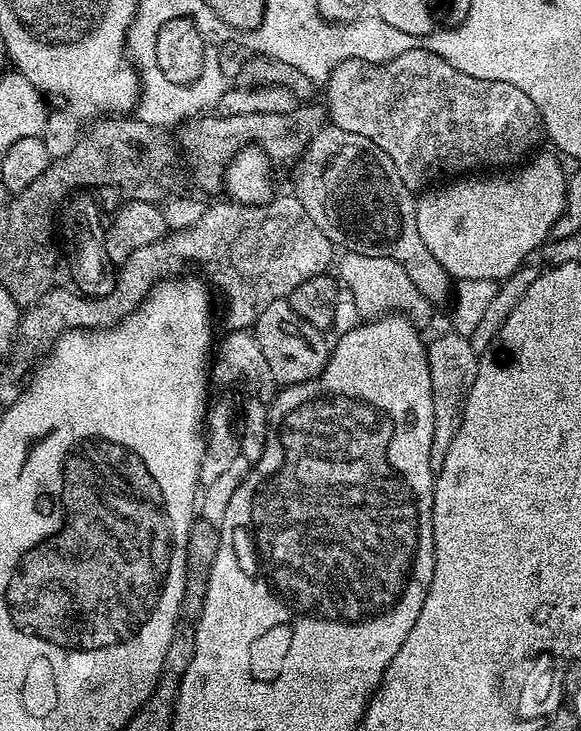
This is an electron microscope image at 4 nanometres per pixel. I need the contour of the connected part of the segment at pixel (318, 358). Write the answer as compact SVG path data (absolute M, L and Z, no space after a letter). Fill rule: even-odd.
M287 299L270 302L260 309L260 316L254 325L254 335L262 355L270 366L270 374L277 385L301 384L312 380L328 364L330 340L321 329L310 326L306 318L298 318L288 305Z

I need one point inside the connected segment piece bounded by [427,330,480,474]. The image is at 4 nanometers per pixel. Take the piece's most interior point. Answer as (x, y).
(453, 363)

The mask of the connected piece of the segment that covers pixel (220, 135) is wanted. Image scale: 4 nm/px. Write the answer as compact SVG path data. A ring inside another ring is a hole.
M318 103L297 106L286 114L204 114L193 118L183 125L178 132L178 143L183 155L192 163L192 176L196 184L208 198L216 198L219 192L225 191L224 170L243 148L253 146L261 148L273 165L288 164L299 161L308 144L315 138L320 129L325 127L326 112Z

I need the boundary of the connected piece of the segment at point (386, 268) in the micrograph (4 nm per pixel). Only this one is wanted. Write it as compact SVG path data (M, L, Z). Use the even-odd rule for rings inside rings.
M357 252L343 253L336 264L336 274L343 287L350 290L354 297L355 308L363 319L375 319L389 310L408 316L417 326L423 326L432 318L434 306L406 275L398 262L390 258L374 258Z

